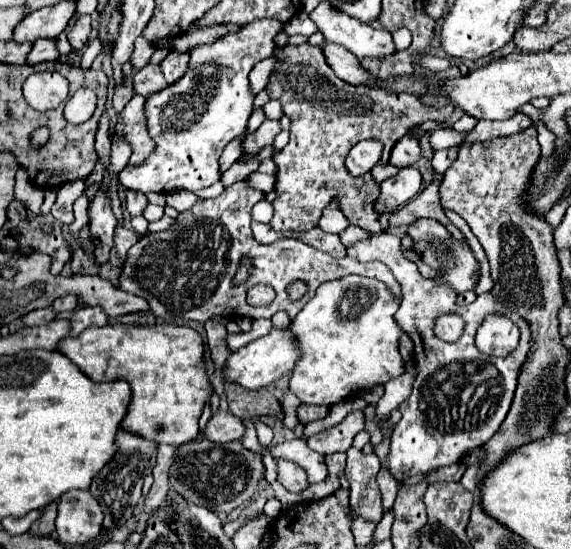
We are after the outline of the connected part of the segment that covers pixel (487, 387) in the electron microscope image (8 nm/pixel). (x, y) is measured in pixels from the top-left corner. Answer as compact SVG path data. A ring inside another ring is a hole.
M381 233L357 241L347 247L347 255L361 263L381 261L393 271L403 289L403 301L395 313L395 323L411 337L415 345L413 361L417 365L417 373L413 391L399 405L403 417L393 431L385 467L395 479L403 479L433 471L441 465L457 463L463 453L485 445L501 427L517 387L521 365L529 352L529 323L507 309L491 291L477 295L471 305L457 305L457 293L449 283L421 277L417 265L401 255L401 239L397 235ZM495 311L513 319L521 331L517 349L507 357L485 355L473 343L475 331L483 323L483 317ZM443 313L459 313L465 319L465 331L455 343L445 343L433 333L433 323Z

